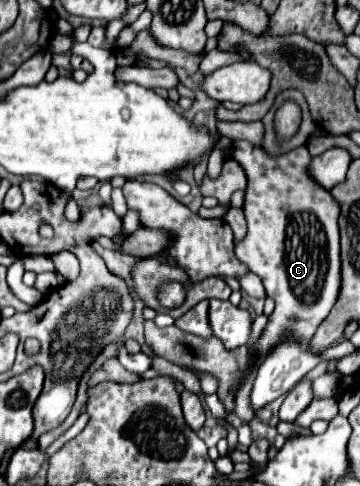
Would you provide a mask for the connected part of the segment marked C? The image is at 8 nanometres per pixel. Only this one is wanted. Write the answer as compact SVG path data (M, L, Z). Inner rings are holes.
M234 141L232 157L244 167L248 175L246 199L244 199L244 215L248 221L248 233L242 241L236 243L236 257L256 275L262 277L264 289L268 297L274 297L276 307L268 317L268 325L264 327L260 339L250 347L250 355L256 359L266 357L278 343L284 339L294 339L302 347L310 351L310 341L318 329L318 325L328 317L340 295L340 233L338 233L338 215L340 203L334 201L330 191L318 185L310 175L310 153L302 145L290 153L284 153L276 159L264 155L264 149L252 145L250 141Z

